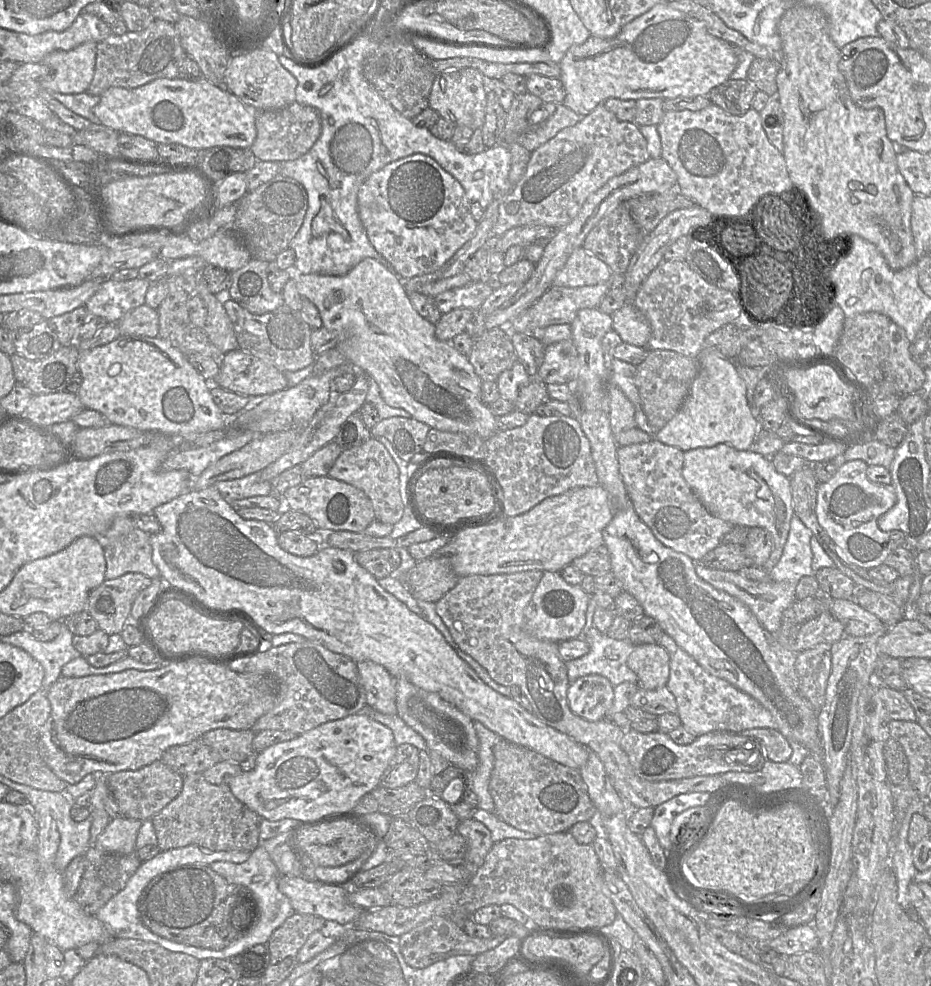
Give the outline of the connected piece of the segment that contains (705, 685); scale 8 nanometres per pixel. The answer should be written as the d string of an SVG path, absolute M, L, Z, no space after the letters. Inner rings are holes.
M662 634L658 644L666 649L670 658L669 678L665 686L675 697L677 714L689 732L698 737L711 732L740 733L752 728L776 729L776 723L766 708L728 681L707 672L668 634Z

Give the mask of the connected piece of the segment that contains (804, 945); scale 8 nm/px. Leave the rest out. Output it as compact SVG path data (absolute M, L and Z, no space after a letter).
M813 924L791 927L783 935L772 939L768 946L779 955L792 955L818 949L819 937Z

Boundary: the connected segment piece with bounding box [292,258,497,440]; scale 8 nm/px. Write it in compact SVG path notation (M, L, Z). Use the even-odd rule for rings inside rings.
M365 258L343 276L327 276L319 274L294 274L296 287L303 298L309 299L318 309L322 319L323 327L337 332L340 341L336 348L345 356L347 363L353 365L358 371L363 371L367 376L374 379L381 392L385 403L394 408L406 410L414 419L427 424L430 428L453 433L466 433L479 435L487 440L496 430L496 417L490 411L489 406L481 400L481 387L483 380L476 374L474 367L468 361L467 356L459 353L451 342L441 341L435 336L435 325L424 319L413 308L404 287L404 281L393 271L379 263L373 258Z

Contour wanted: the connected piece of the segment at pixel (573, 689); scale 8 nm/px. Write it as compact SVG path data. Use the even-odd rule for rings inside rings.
M589 674L570 683L567 701L570 710L588 721L607 717L612 706L614 687L610 681L598 674Z

